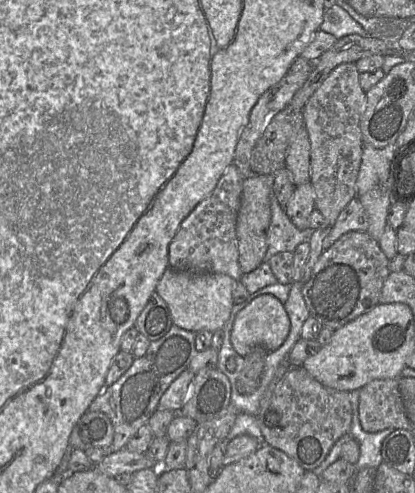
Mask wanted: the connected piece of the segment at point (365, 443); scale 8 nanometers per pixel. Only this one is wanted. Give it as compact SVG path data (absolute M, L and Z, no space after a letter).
M359 390L349 391L349 397L352 406L352 423L349 434L352 439L358 442L360 447L360 456L355 463L356 471L366 467L377 469L383 462L381 455L382 443L395 430L387 428L376 433L364 431L358 416Z

